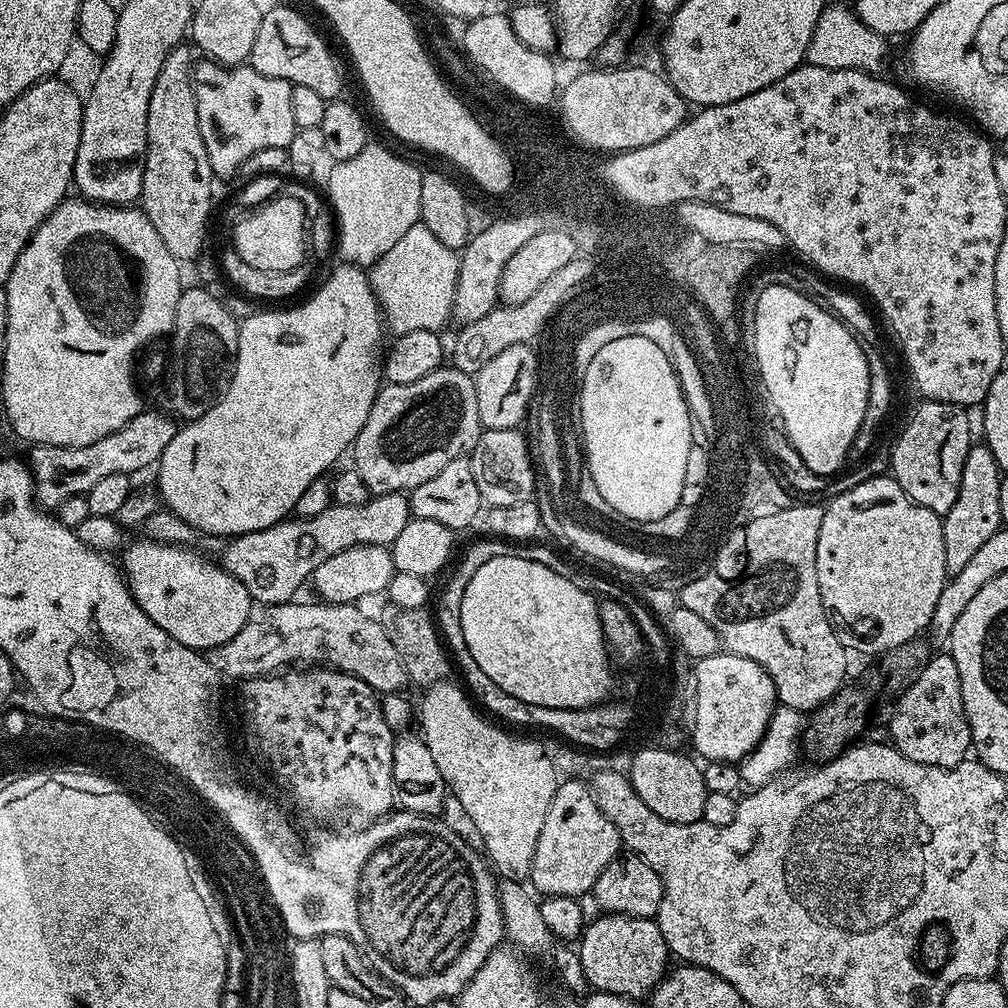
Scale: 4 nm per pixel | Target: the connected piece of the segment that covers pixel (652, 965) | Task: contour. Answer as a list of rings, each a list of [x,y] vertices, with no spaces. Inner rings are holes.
[[[597,915],[597,920],[580,933],[578,951],[582,970],[586,970],[589,989],[628,996],[643,1001],[651,996],[665,972],[669,971],[670,953],[655,919],[643,920],[633,916]]]

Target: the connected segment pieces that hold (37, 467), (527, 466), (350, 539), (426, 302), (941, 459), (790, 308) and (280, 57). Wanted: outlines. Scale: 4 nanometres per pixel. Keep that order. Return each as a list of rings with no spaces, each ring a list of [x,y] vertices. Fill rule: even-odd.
[[[142,410],[130,418],[122,430],[114,430],[114,434],[98,438],[98,442],[90,442],[90,446],[63,448],[42,444],[33,447],[30,467],[32,480],[36,483],[37,501],[45,509],[55,510],[59,504],[66,502],[66,498],[87,494],[90,486],[95,486],[101,478],[107,478],[110,474],[137,474],[143,468],[151,469],[159,461],[166,446],[170,446],[170,438],[174,438],[178,427],[177,421],[171,415],[168,416]]]
[[[520,428],[483,429],[478,442],[470,449],[470,459],[474,482],[478,486],[478,494],[485,505],[493,508],[518,506],[518,502],[533,499],[538,472],[529,452],[528,437]]]
[[[405,493],[373,495],[362,506],[332,504],[322,514],[289,518],[266,530],[254,530],[228,540],[222,566],[251,594],[256,604],[286,604],[326,558],[363,544],[390,546],[413,519],[412,502]]]
[[[417,222],[394,242],[391,250],[386,250],[382,258],[378,258],[375,264],[371,265],[368,272],[368,281],[380,304],[381,313],[389,329],[393,328],[396,336],[410,334],[410,330],[430,330],[440,332],[444,323],[452,320],[452,303],[454,302],[454,290],[458,282],[458,270],[460,269],[460,258],[455,248],[447,248],[430,234],[426,225]]]
[[[937,400],[921,405],[892,448],[890,472],[911,500],[918,502],[918,506],[926,506],[926,510],[934,510],[934,514],[942,518],[950,506],[954,506],[954,498],[958,498],[962,462],[966,462],[966,454],[974,443],[974,437],[968,429],[968,416],[964,413],[967,411],[963,407]]]
[[[766,286],[756,294],[751,309],[750,326],[758,328],[758,346],[762,374],[768,376],[770,398],[775,399],[779,423],[783,426],[787,443],[806,462],[814,474],[831,478],[849,459],[852,443],[864,421],[870,390],[870,374],[861,341],[851,328],[827,307],[815,304],[811,295],[790,290],[787,286]]]
[[[272,8],[269,12],[267,9],[261,15],[250,67],[263,76],[282,78],[290,85],[307,86],[326,102],[337,99],[343,93],[340,91],[344,88],[344,80],[327,42],[316,33],[315,26],[302,13],[292,8]]]

